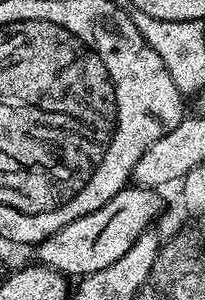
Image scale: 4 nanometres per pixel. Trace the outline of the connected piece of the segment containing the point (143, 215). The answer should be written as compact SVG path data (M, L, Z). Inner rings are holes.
M128 186L121 189L116 196L109 198L109 202L105 202L105 206L45 237L37 245L38 263L62 272L68 278L82 278L97 270L105 270L105 266L113 266L113 262L124 256L125 250L129 250L158 218L163 208L163 200L159 196L162 195L154 188Z

